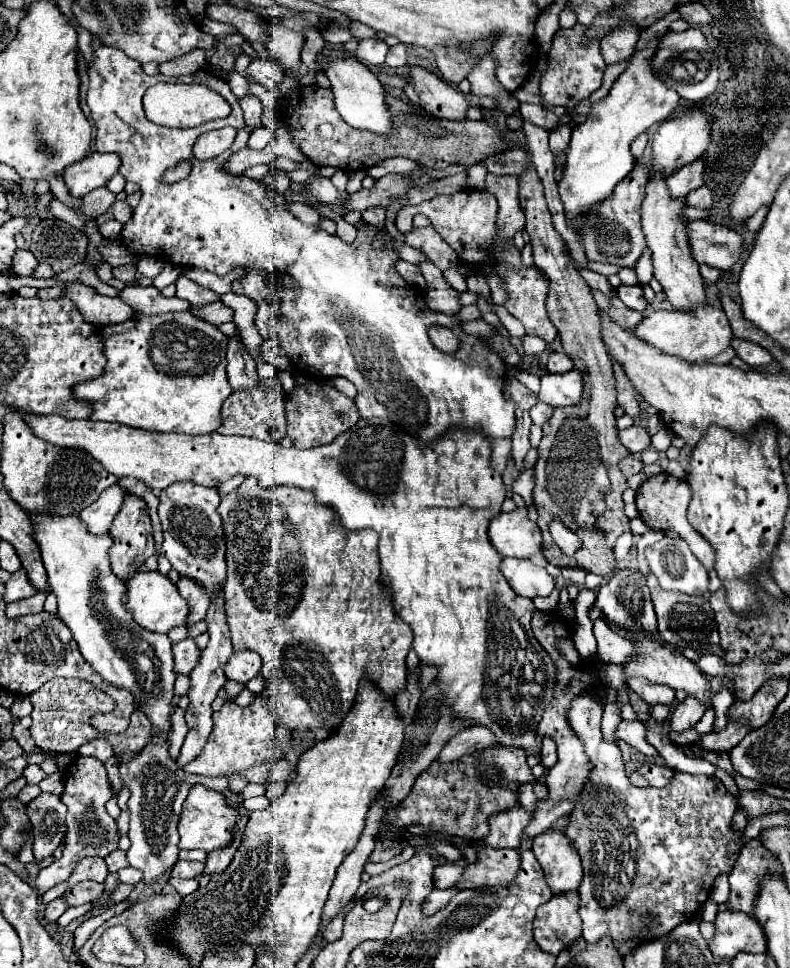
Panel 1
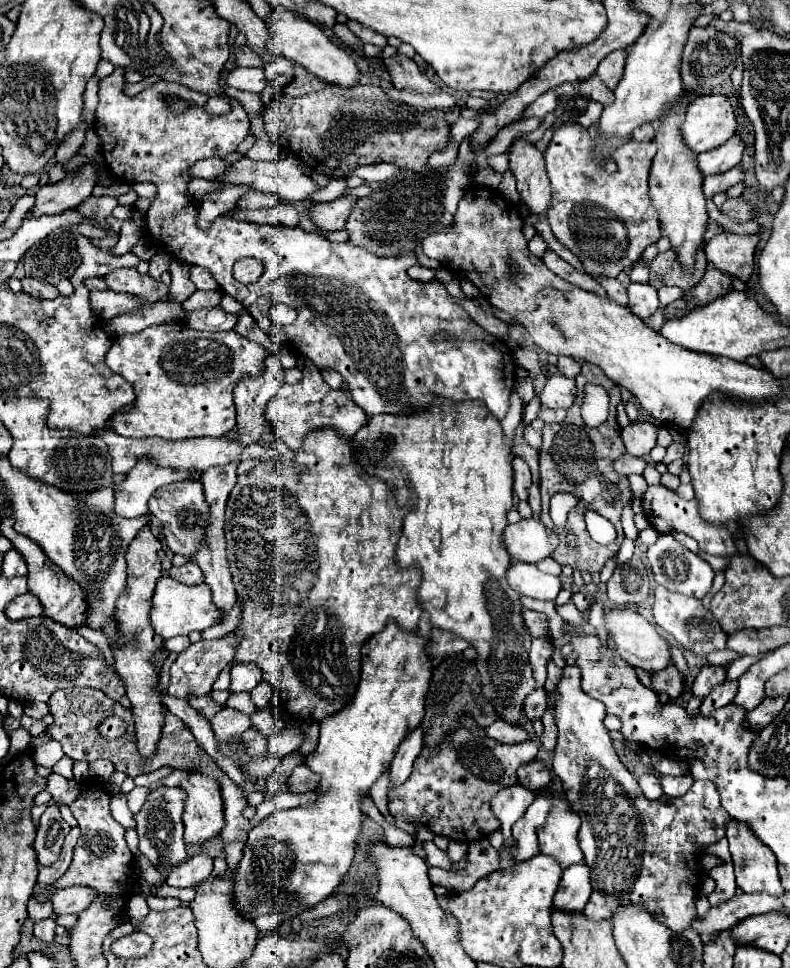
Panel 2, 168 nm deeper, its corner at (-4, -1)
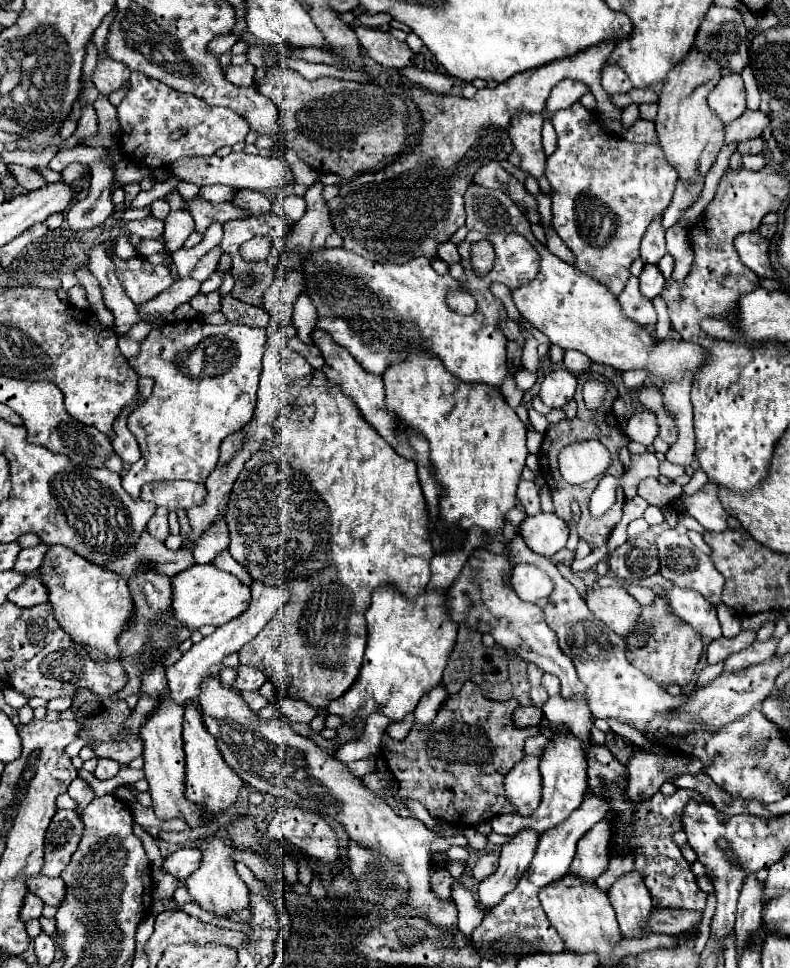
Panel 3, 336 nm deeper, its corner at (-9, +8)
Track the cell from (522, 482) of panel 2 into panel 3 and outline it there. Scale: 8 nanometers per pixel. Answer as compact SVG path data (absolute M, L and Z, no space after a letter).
M520 479L520 483L518 483L518 499L520 499L526 515L538 515L540 513L538 485L534 481Z

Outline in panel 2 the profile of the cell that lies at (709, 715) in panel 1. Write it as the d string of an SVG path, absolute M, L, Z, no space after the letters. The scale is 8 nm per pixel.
M725 680L723 684L717 684L715 688L711 688L709 696L703 700L701 712L711 714L713 710L727 706L735 698L735 692L737 692L737 680Z

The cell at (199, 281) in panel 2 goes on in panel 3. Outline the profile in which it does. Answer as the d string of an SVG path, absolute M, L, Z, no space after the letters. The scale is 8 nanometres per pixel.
M214 247L212 251L208 251L200 261L198 261L198 265L194 267L194 271L192 271L192 277L196 279L196 281L206 281L212 273L214 273L214 269L216 269L216 265L218 265L218 259L220 259L220 255L222 255L222 251L218 249L218 247Z

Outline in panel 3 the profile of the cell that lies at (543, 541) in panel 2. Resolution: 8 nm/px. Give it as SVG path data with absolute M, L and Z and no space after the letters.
M540 513L526 517L518 527L524 543L538 555L550 557L566 547L568 525L554 513Z

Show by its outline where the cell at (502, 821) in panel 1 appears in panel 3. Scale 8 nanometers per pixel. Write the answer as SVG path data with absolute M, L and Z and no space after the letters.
M524 757L516 767L506 775L504 779L504 791L508 795L508 801L516 807L516 813L522 817L530 815L530 803L528 801L540 801L540 771L538 771L538 757Z

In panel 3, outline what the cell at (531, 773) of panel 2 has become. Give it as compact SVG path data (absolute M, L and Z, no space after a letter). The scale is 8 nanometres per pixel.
M536 735L536 737L530 737L526 741L526 747L524 747L524 753L526 755L536 755L536 757L542 757L544 755L544 749L550 741L544 737L544 735Z

